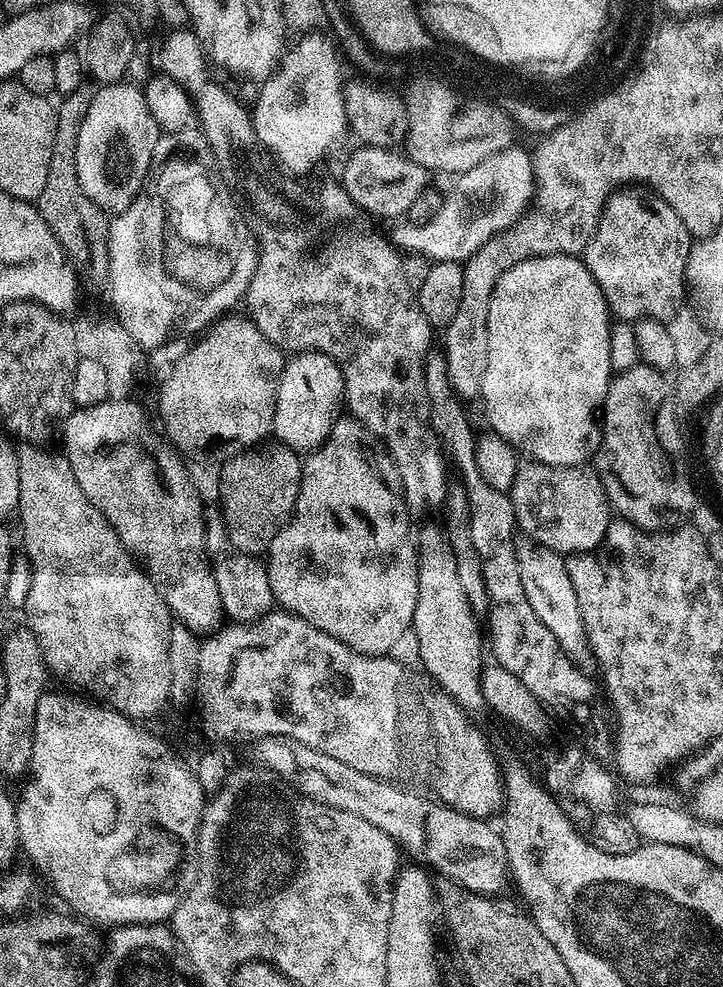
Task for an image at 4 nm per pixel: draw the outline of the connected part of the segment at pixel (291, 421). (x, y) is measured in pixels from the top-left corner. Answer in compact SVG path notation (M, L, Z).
M302 352L285 363L276 391L276 409L271 435L293 450L315 450L328 439L338 419L336 411L345 399L344 379L340 368L326 354Z

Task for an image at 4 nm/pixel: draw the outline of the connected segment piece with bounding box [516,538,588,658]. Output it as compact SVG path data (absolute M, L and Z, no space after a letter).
M523 539L516 545L516 561L518 562L519 581L522 582L526 602L530 602L530 610L538 614L542 626L554 634L566 656L586 656L588 652L587 637L584 635L584 623L578 606L578 594L574 594L574 582L570 582L570 574L565 557L549 548L539 547L534 540Z

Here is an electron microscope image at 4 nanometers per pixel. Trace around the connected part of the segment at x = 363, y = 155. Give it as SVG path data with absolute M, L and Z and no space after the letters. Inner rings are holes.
M357 147L357 152L348 156L344 164L342 183L346 194L369 217L400 216L410 210L410 206L429 187L429 173L418 162L391 148Z

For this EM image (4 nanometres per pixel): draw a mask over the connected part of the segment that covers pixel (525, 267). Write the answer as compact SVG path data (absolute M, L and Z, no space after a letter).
M535 256L529 260L523 260L518 262L518 266L514 266L510 270L506 270L506 274L502 274L502 278L498 278L498 282L494 286L492 291L492 297L490 298L490 310L488 311L488 361L486 362L486 378L482 378L482 390L480 391L479 399L484 400L484 412L488 415L487 427L491 431L497 432L499 436L506 443L512 445L516 449L517 453L526 455L525 457L531 458L537 464L549 464L550 466L558 466L559 468L578 468L585 463L584 459L589 459L590 448L588 452L588 439L593 439L594 428L592 432L592 415L601 411L604 403L604 395L608 392L608 385L611 384L613 378L613 370L610 366L610 313L608 311L608 304L604 301L604 295L602 290L598 286L598 282L590 274L590 270L585 266L583 259L575 256Z

